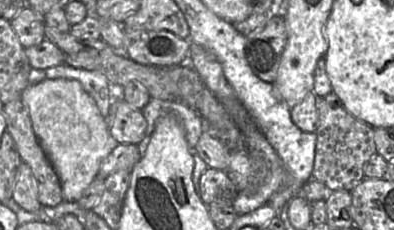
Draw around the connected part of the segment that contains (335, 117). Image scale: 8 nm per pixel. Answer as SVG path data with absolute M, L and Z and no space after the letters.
M317 96L316 106L319 114L317 143L312 178L330 190L350 191L364 179L364 170L370 158L377 153L373 128L356 118L344 107L333 108L324 97Z

